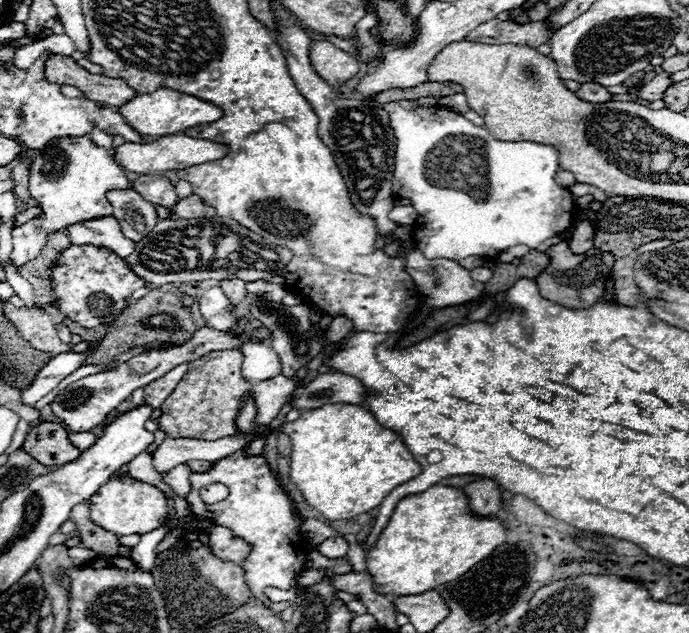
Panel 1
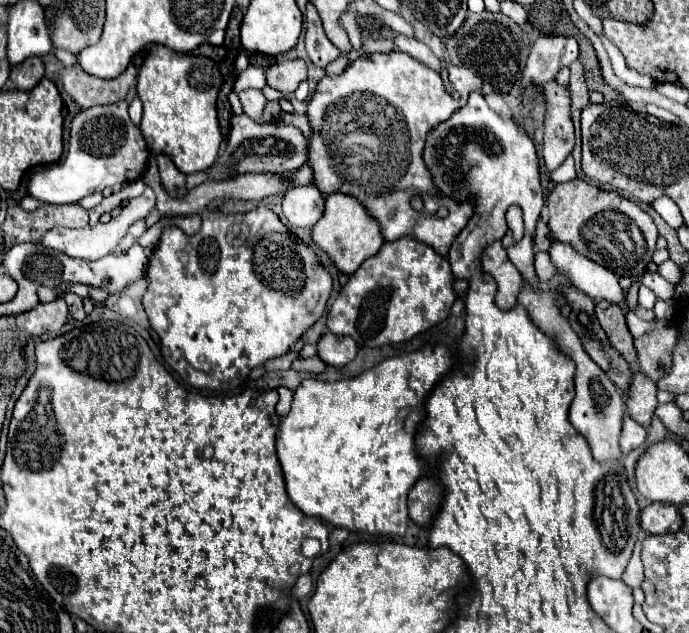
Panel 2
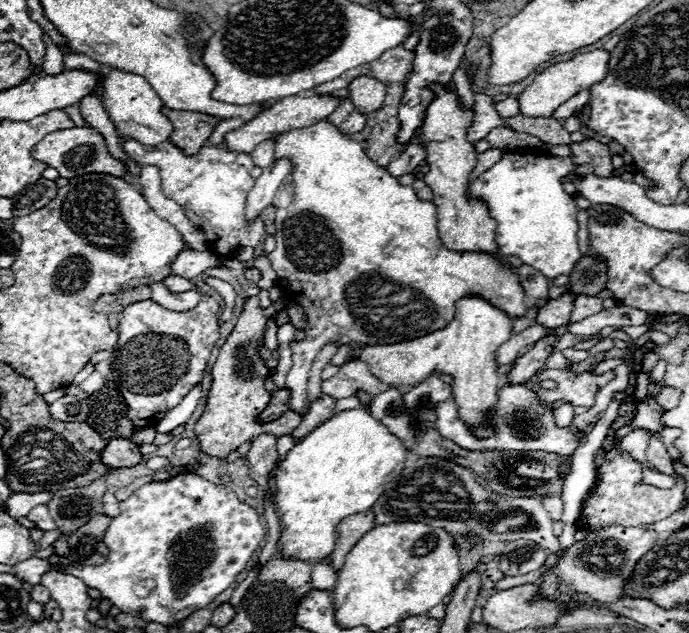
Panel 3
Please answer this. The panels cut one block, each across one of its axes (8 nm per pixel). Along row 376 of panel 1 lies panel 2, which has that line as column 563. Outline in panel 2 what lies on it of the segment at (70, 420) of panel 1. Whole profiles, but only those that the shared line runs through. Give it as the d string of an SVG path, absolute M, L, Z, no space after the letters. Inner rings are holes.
M548 80L548 84L544 84L544 100L546 100L546 118L544 118L542 154L546 170L552 172L564 162L564 158L574 148L570 90L568 86L558 84L556 80Z

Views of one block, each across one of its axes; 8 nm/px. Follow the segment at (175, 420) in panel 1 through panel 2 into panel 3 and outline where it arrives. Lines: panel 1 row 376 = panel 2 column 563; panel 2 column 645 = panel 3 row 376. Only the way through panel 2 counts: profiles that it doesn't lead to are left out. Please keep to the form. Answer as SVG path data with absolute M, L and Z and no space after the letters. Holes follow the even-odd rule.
M250 296L244 302L238 322L230 336L226 338L224 346L220 348L220 354L212 366L212 386L208 390L204 412L194 424L196 440L200 444L202 454L212 458L226 458L230 452L238 450L244 442L254 442L260 434L272 434L280 438L288 436L298 426L300 420L296 414L284 414L272 422L258 420L258 416L270 402L266 380L272 376L272 370L266 366L266 360L262 360L258 354L258 346L264 340L268 320L282 312L286 306L288 306L286 298L272 302L268 308L260 308L256 296Z

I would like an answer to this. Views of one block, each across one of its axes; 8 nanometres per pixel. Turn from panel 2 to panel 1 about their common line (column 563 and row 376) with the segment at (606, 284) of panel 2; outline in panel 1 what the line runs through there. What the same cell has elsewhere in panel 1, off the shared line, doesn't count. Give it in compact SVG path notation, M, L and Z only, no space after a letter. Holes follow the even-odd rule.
M266 342L242 344L242 376L248 382L262 382L280 374L280 358Z

